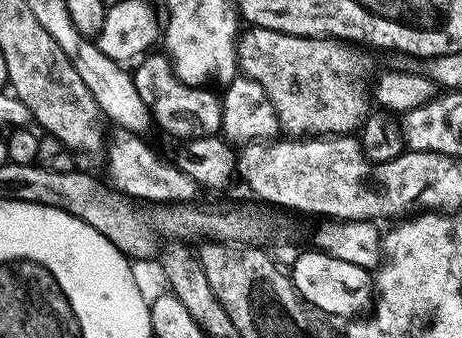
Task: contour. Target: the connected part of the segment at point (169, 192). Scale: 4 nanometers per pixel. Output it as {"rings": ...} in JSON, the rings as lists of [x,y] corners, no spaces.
{"rings":[[[118,129],[110,141],[110,150],[106,153],[106,169],[110,172],[109,184],[121,193],[127,193],[132,198],[143,199],[148,203],[190,203],[200,193],[197,183],[175,164],[169,165],[162,157],[157,157],[143,138],[126,129]]]}

